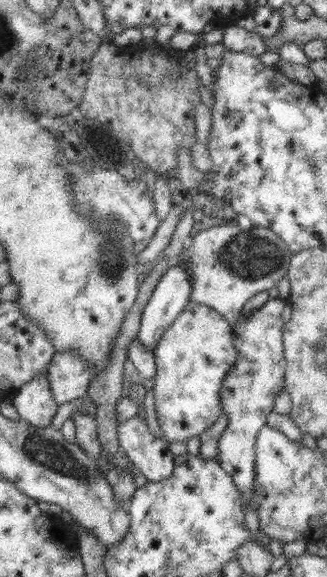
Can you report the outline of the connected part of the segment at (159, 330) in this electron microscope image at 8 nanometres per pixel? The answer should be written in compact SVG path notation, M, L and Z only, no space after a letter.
M178 262L171 265L143 309L141 329L136 339L147 350L155 350L165 331L190 303L192 291L188 269Z

